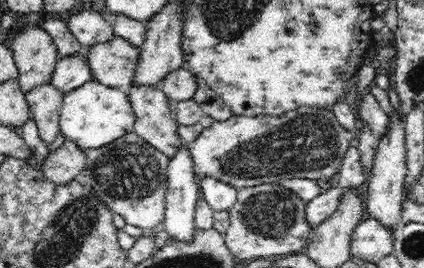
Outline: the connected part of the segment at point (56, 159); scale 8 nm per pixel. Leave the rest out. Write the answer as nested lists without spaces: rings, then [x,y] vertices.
[[[66,139],[59,149],[46,154],[39,161],[39,167],[51,182],[68,184],[84,171],[86,163],[87,159],[82,150],[71,139]]]

